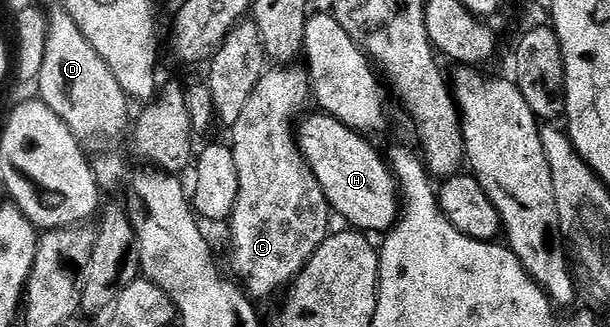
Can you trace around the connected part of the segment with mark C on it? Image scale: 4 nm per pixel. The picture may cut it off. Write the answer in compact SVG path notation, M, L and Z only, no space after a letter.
M285 65L274 68L264 74L260 79L257 87L255 87L249 101L245 104L245 109L242 110L238 120L230 128L229 146L232 149L232 157L235 160L235 167L239 173L239 193L235 197L235 205L233 206L233 214L227 220L229 226L229 235L233 238L233 271L232 274L239 280L240 286L244 288L250 296L253 295L257 299L269 299L277 290L288 288L289 284L296 279L298 273L307 265L307 261L311 261L311 257L319 249L319 245L323 245L323 241L329 238L331 228L329 228L329 219L331 220L331 208L327 197L323 193L323 189L319 185L319 181L315 177L315 173L311 173L311 165L307 165L302 153L297 148L295 138L296 121L304 114L307 103L312 98L312 83L309 79L308 70L300 65Z

